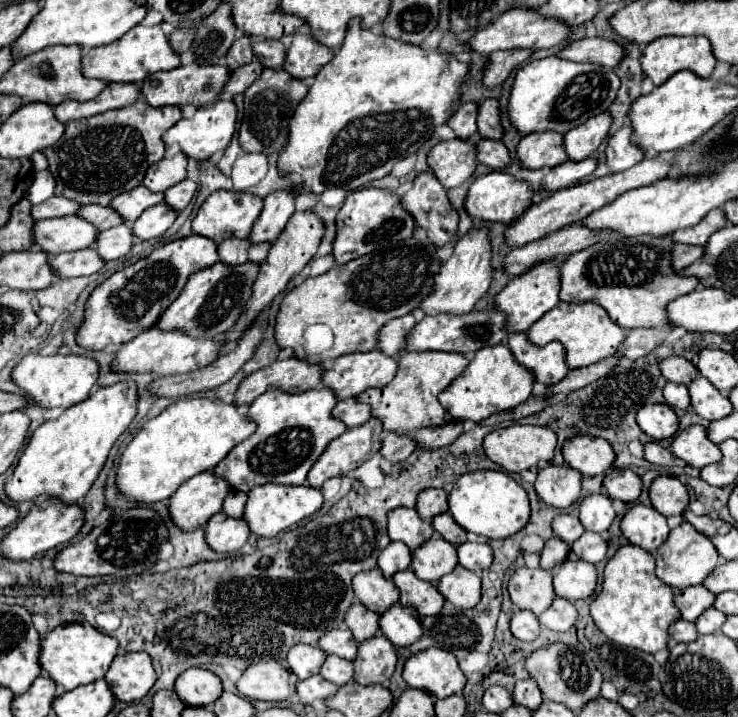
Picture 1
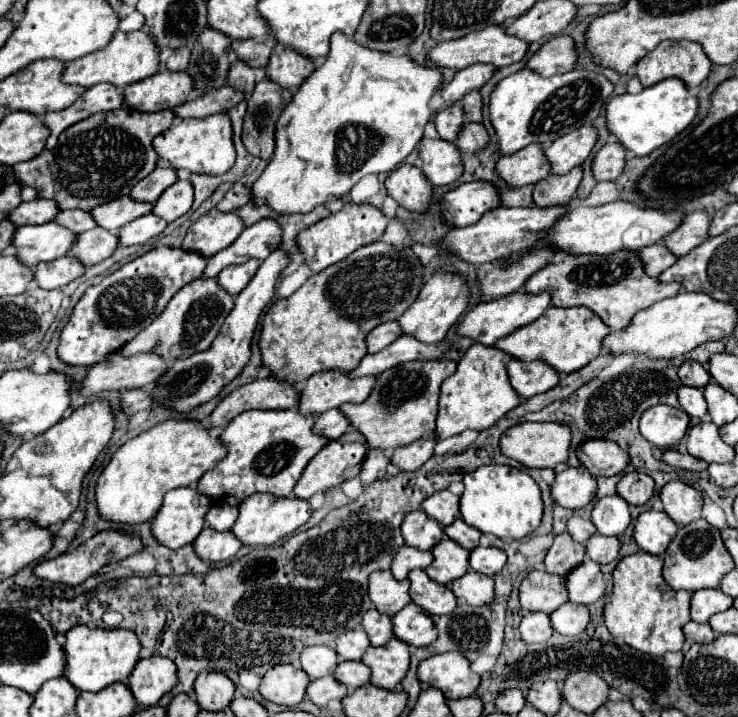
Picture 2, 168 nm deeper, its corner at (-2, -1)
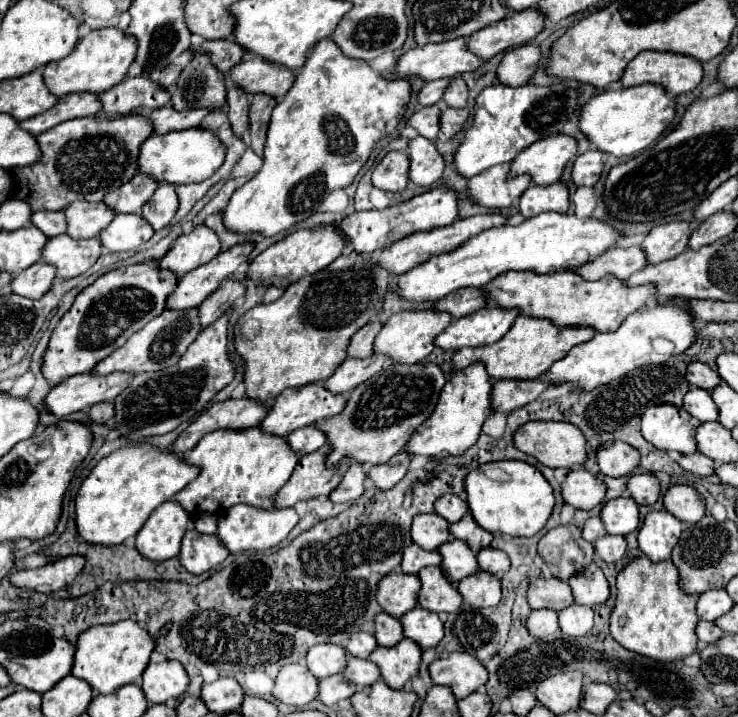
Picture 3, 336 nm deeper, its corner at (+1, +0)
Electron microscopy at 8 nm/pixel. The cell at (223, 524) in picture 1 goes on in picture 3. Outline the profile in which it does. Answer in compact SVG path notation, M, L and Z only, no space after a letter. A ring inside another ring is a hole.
M196 530L184 534L178 560L190 574L204 574L220 566L226 558L228 550L214 534L200 534Z

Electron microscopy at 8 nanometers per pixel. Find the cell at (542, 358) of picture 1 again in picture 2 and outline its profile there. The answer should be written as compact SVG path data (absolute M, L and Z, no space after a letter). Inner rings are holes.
M511 357L507 363L507 373L509 373L509 381L513 389L523 399L549 391L551 387L557 387L559 383L559 373L553 367L547 367L547 363L543 363L541 359L527 363L527 361Z

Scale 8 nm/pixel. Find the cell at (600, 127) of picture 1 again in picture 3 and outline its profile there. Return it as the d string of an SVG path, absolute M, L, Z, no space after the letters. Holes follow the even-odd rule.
M564 134L542 138L524 148L510 164L508 178L528 174L534 186L550 186L556 182L568 160L576 156L576 140Z

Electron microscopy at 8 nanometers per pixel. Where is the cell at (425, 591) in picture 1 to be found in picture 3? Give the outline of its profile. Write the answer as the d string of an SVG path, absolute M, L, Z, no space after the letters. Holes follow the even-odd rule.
M426 566L420 570L420 594L418 602L430 612L456 612L462 604L462 596L452 582L442 574L440 566Z

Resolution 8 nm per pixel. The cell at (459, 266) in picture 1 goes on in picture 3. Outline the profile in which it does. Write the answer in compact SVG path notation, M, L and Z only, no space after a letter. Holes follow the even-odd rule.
M404 310L394 316L382 326L374 340L374 354L388 356L394 364L418 364L422 362L432 350L434 350L434 338L440 334L448 324L452 316L446 312L434 312L434 310Z

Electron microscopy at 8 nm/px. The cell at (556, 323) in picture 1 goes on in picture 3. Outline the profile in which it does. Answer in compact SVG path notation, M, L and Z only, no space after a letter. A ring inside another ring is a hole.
M518 316L512 324L512 328L496 342L490 346L478 346L478 348L464 348L458 350L452 356L452 368L454 370L464 370L470 364L482 362L488 370L488 374L494 380L504 380L504 378L524 378L524 380L536 380L540 378L554 362L564 358L574 346L588 342L594 336L592 328L556 328L552 322L538 320L538 318L528 318L528 316Z

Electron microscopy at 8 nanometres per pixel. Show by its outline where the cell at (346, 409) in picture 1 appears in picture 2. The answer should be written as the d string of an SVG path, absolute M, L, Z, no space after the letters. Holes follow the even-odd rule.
M339 409L335 411L325 411L317 417L317 423L313 427L315 433L325 435L327 439L339 439L343 433L347 433L351 423L347 423L347 417L341 415Z

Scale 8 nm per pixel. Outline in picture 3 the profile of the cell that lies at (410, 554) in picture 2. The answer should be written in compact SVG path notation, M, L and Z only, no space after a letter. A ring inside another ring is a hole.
M410 544L404 550L402 572L406 572L406 574L418 574L426 566L440 566L440 562L442 562L442 558L440 558L438 550L430 552L430 550L420 548L418 544Z

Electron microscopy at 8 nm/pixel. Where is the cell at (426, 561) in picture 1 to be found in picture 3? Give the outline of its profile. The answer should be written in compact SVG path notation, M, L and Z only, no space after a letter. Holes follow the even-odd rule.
M452 538L450 542L442 544L440 548L442 554L442 572L450 582L460 582L462 578L478 572L476 564L476 554L468 548L464 540Z

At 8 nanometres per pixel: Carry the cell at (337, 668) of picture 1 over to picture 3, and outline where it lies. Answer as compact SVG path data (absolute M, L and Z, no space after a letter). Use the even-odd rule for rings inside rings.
M348 658L348 666L344 670L344 676L354 682L358 688L374 684L380 680L380 668L372 660L362 660L362 658Z

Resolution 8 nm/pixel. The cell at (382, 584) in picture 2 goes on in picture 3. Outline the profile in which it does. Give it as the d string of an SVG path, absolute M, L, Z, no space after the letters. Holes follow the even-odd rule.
M392 572L380 580L376 598L386 614L400 618L418 604L418 592L420 592L418 576Z

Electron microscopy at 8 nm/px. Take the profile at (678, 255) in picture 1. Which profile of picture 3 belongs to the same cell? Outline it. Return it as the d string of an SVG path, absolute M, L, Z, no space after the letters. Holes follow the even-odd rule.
M614 246L612 250L606 250L604 254L600 254L596 262L588 262L588 266L580 266L580 270L572 270L572 272L588 280L604 278L604 274L612 274L620 280L626 280L630 274L642 270L644 266L646 266L646 258L640 246L632 246L628 250Z

